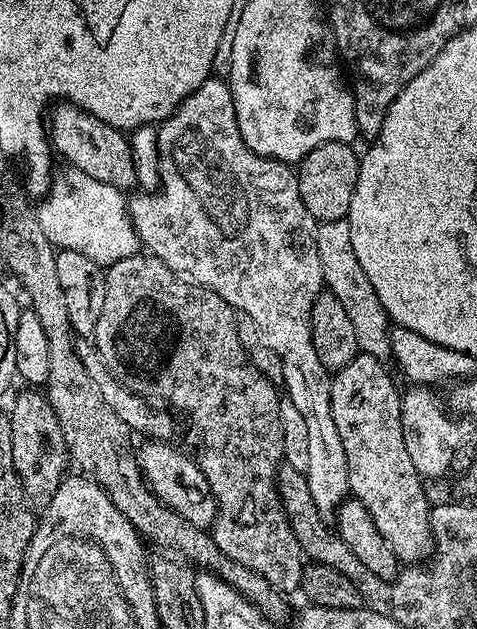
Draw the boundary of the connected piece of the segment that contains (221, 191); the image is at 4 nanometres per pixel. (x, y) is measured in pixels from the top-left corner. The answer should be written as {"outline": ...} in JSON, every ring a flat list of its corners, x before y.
{"outline":[[211,76,187,100,179,104,179,108,171,117,157,126,157,139,159,140,159,160,161,161,161,185,156,192,137,192,128,199,129,214,133,218,133,227,138,236,141,237,142,247,153,257,163,260,167,268,171,268,176,274,184,276,188,281,206,286,211,292,223,296,227,304,233,307,234,311,246,314,253,321,253,326,257,329,260,345,271,348,275,356,279,356,283,364,283,390,287,395,287,400,295,404,295,409,303,415,303,421,307,427,307,468,305,469,305,479,311,488,311,496,315,500,315,508,326,516,336,515,341,503,350,497,349,493,349,469,347,468,347,455,343,452,343,440,339,440,339,428,335,428,335,416,331,410,331,374,323,368,323,363,319,361,319,355,315,353,315,344,311,340,311,308,315,300,323,292,325,281,323,272,319,264,319,248,317,247,317,227,319,223,313,219,311,212,303,204,303,196,299,196,299,184,297,183,296,169,288,162,276,162,273,158,264,158,251,148,243,140,239,132,239,120,235,112,235,100,229,87,228,81,217,79]]}

